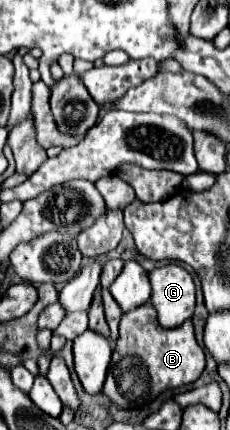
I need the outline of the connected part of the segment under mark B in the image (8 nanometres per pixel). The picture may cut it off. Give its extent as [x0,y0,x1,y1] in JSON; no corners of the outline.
[103,304,205,408]

